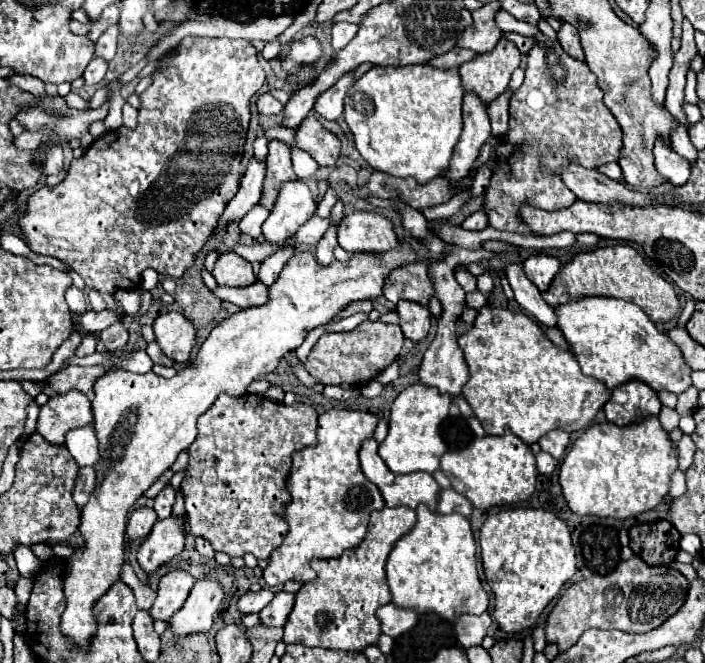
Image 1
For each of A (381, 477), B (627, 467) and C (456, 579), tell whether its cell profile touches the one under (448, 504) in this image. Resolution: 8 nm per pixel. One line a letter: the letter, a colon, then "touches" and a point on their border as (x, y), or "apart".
A: touches (437, 499)
B: apart
C: touches (453, 512)

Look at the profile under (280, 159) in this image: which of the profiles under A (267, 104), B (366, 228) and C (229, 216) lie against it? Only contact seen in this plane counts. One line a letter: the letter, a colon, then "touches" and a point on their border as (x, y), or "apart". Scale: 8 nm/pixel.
A: apart
B: apart
C: touches (263, 183)

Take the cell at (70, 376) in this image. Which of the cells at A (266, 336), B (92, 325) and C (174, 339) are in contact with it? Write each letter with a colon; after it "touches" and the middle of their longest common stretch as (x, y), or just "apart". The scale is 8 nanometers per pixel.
A: touches (96, 378)
B: apart
C: apart

